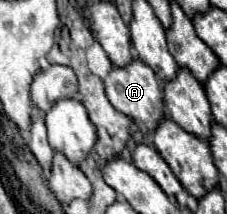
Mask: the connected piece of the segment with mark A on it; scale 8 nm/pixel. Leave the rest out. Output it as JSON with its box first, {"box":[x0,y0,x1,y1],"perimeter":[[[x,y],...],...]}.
{"box":[104,59,166,131],"perimeter":[[[136,59],[128,67],[112,67],[108,77],[104,79],[104,85],[106,85],[106,95],[108,95],[110,103],[114,105],[114,109],[118,109],[120,113],[124,113],[130,119],[142,121],[148,127],[148,131],[154,131],[158,127],[158,123],[166,117],[162,85],[158,85],[154,71],[146,63]]]}

